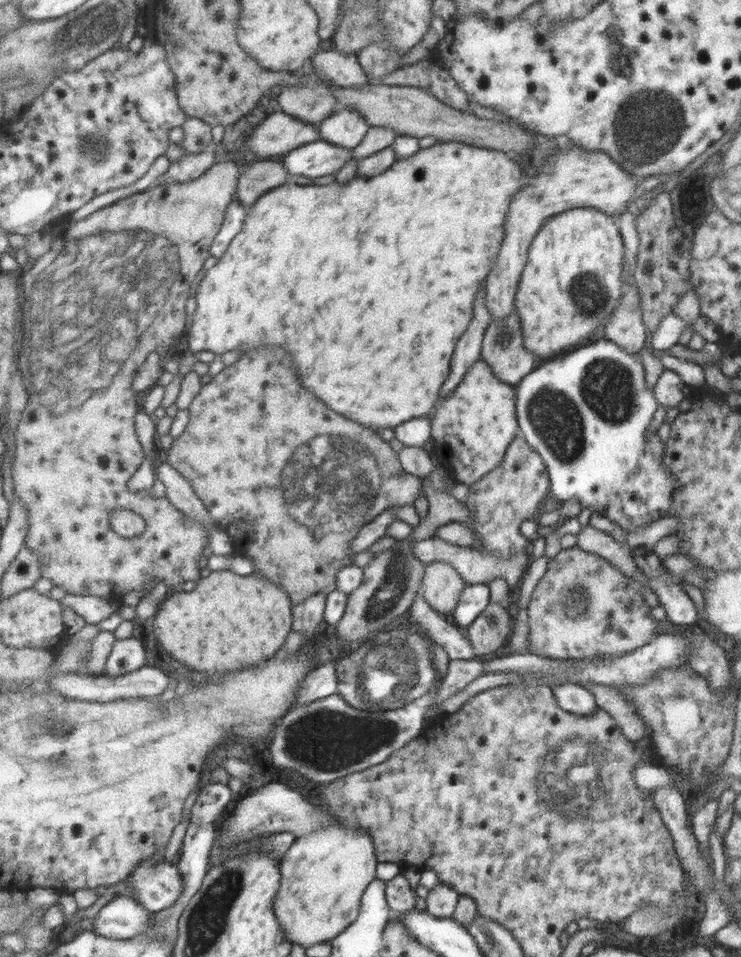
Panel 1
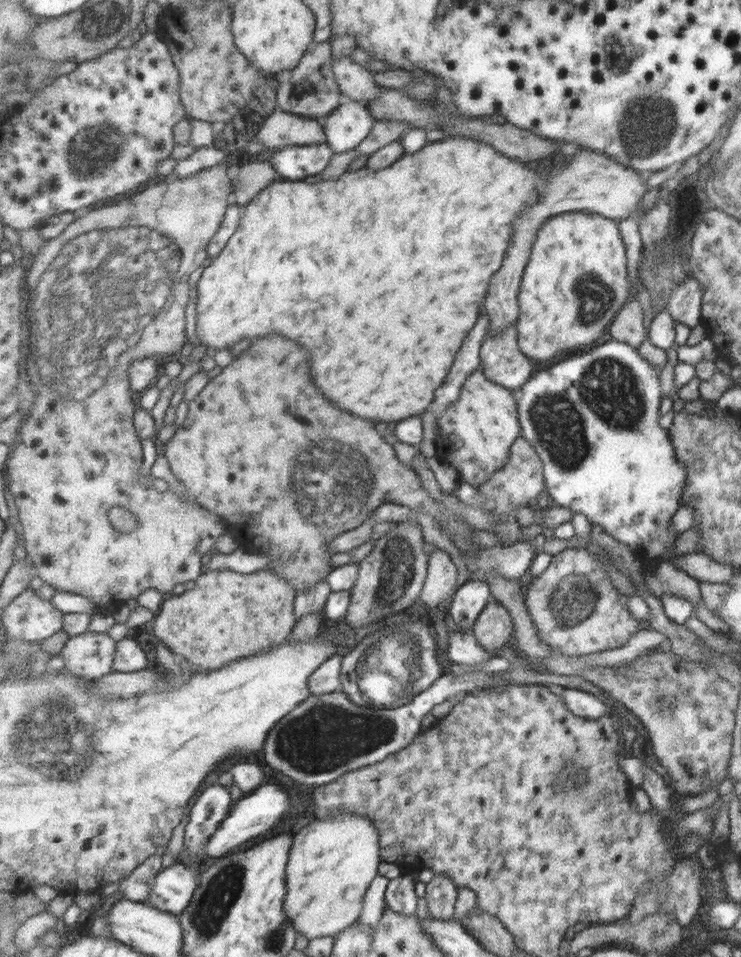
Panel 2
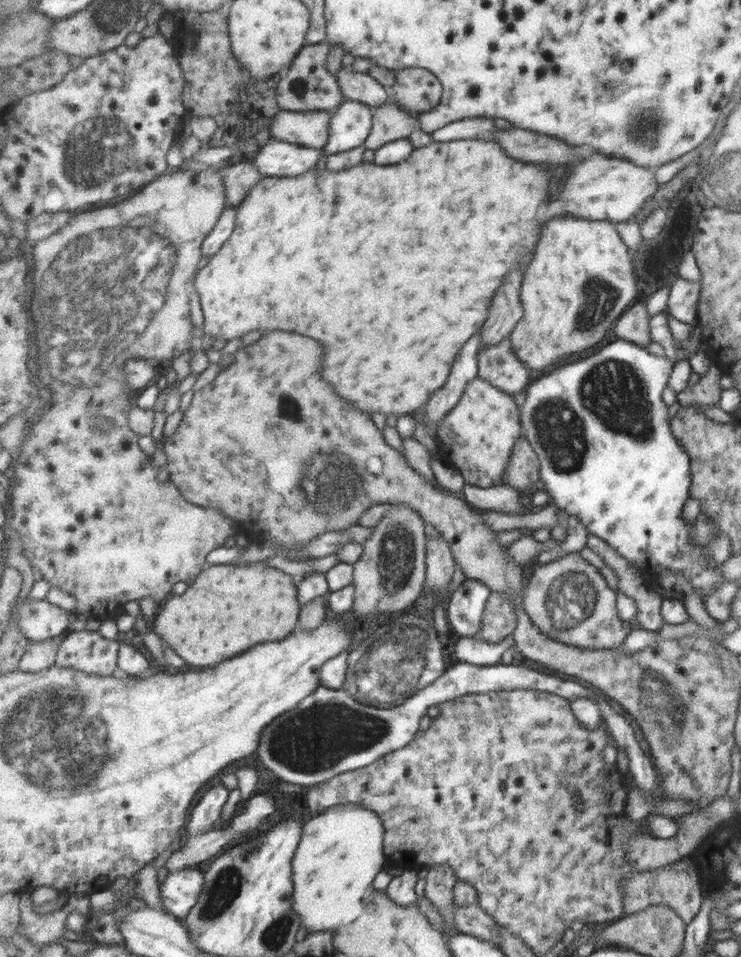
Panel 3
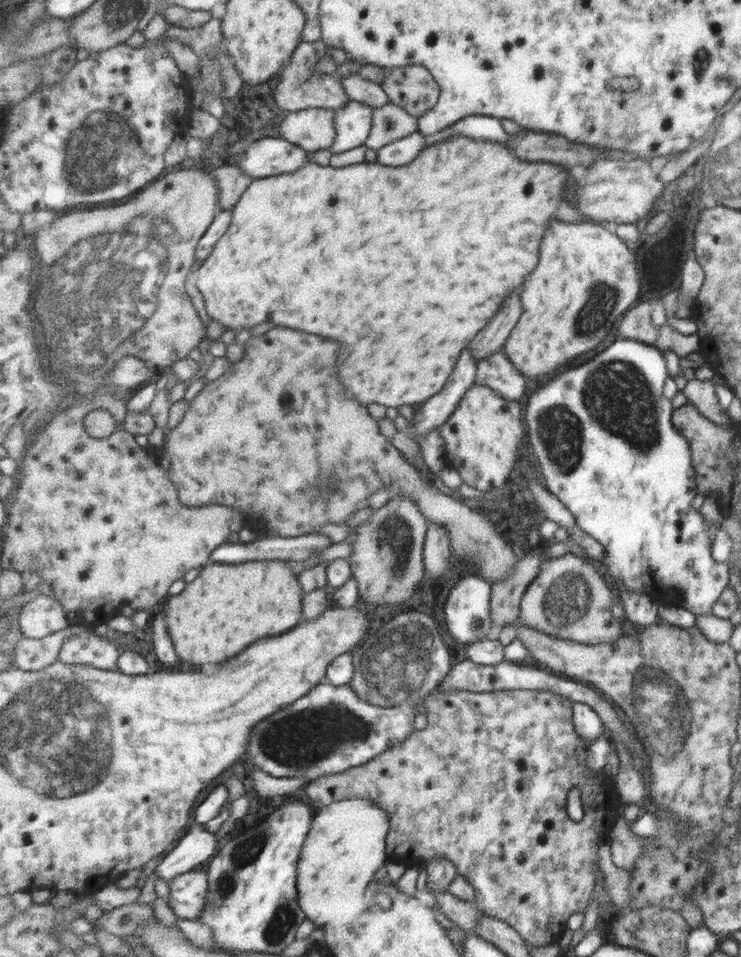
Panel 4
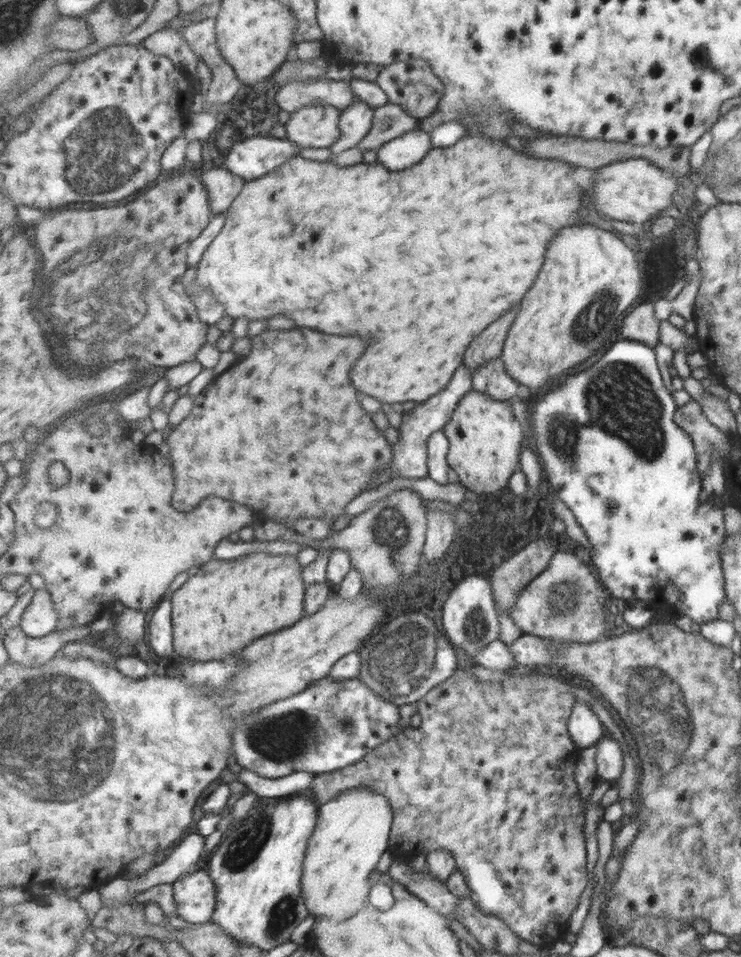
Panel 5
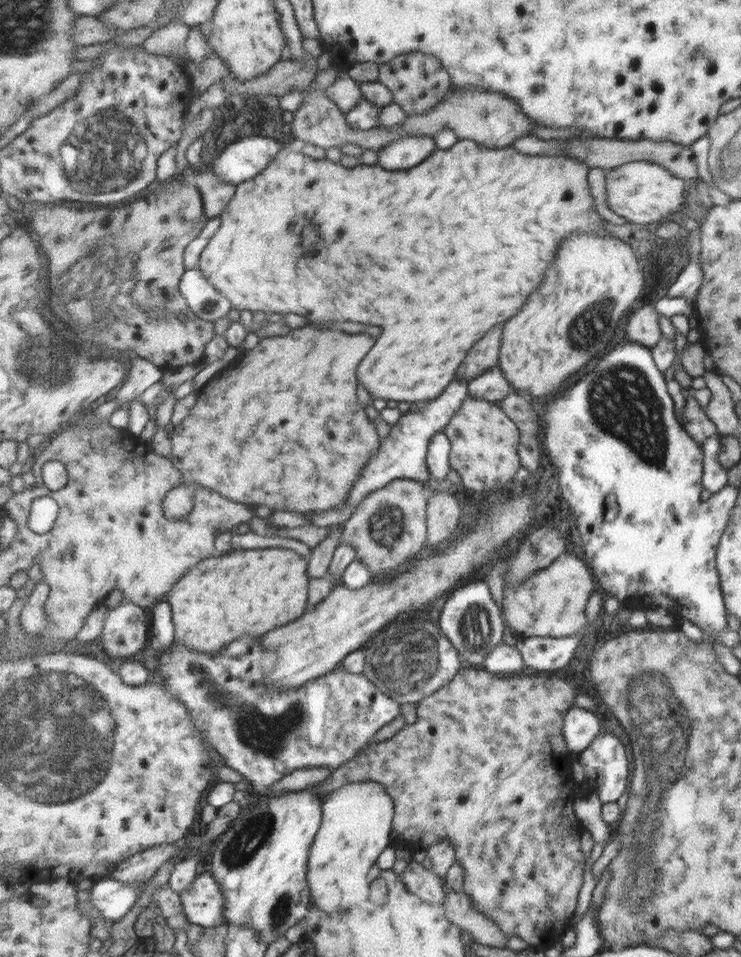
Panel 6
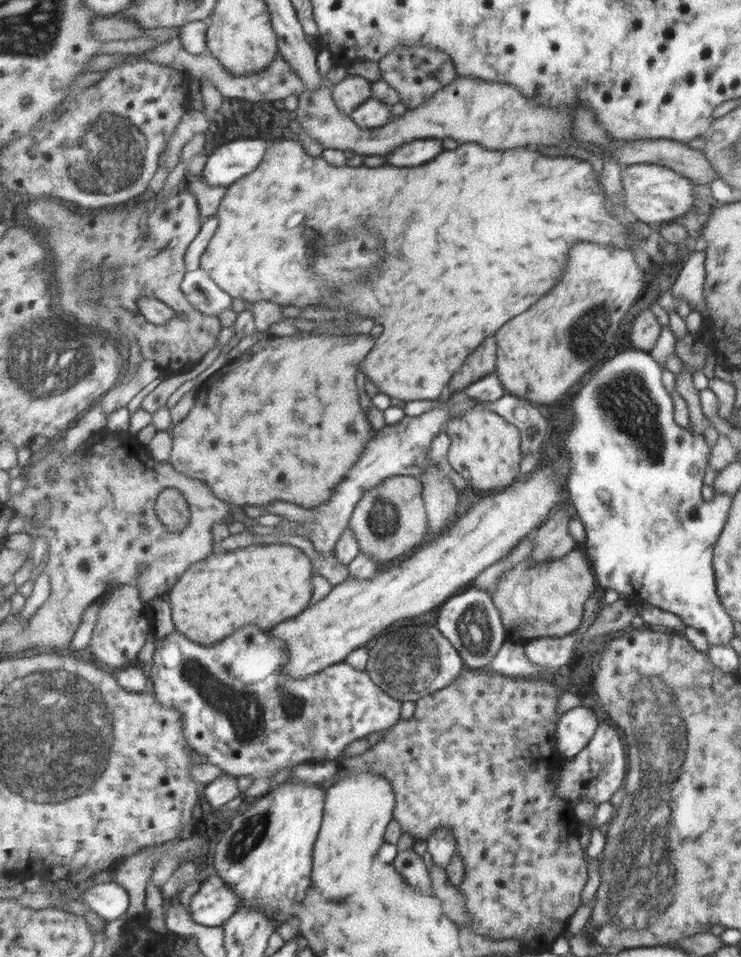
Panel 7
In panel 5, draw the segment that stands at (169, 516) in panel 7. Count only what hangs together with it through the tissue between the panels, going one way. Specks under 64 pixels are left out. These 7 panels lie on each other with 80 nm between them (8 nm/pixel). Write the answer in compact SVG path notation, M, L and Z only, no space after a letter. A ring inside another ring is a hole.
M297 326L286 330L264 330L251 340L250 353L238 365L231 366L213 380L203 394L194 398L194 408L189 416L176 425L167 438L176 480L171 496L175 499L175 510L186 515L207 498L221 496L239 504L255 502L253 508L258 516L290 529L294 523L294 530L295 522L301 518L334 521L343 516L343 510L351 500L371 490L370 482L375 476L383 471L394 473L393 445L373 423L372 414L361 408L359 394L351 378L347 378L353 364L361 358L361 354L365 354L369 344L363 338L321 334L315 329ZM339 360L343 360L341 376L339 372L333 372L333 366Z

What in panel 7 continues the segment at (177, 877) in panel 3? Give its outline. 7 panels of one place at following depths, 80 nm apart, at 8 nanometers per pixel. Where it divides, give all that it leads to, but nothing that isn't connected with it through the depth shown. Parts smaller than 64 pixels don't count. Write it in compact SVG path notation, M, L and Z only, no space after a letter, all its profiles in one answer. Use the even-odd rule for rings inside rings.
M219 875L203 880L191 898L189 911L193 920L208 927L223 927L238 909L242 898Z

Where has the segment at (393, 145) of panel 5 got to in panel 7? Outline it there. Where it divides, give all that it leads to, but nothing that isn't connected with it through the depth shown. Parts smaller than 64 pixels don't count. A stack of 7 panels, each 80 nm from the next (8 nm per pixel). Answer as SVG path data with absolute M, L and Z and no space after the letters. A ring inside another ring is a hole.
M419 139L406 142L384 159L391 166L416 167L431 162L444 151L443 142L440 139Z

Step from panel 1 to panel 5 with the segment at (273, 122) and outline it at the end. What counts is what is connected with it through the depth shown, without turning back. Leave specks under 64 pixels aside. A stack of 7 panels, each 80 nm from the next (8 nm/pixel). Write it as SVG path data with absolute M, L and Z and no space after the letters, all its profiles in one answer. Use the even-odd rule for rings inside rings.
M309 105L290 115L285 123L287 139L303 148L330 148L342 135L340 111L333 105Z

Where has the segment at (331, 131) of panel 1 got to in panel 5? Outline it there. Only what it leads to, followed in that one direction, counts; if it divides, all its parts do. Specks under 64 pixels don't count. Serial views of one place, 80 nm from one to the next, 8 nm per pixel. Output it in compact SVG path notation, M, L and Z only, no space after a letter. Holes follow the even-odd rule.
M359 99L342 111L340 116L341 138L329 148L331 152L334 152L333 155L352 149L369 134L369 130L373 128L375 111L376 108Z

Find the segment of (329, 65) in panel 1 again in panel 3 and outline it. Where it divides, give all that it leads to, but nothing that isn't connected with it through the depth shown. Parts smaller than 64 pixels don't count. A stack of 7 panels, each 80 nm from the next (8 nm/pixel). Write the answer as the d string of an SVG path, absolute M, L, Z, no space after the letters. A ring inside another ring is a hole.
M351 67L339 69L337 73L340 90L347 100L359 101L372 108L385 105L392 98L388 88L381 86L369 74L351 71Z

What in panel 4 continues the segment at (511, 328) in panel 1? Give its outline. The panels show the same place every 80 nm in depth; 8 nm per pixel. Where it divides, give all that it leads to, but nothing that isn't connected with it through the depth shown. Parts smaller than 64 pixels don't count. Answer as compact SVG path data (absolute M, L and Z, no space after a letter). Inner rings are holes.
M504 349L493 356L479 359L476 384L492 388L499 396L519 400L527 390L527 380L516 368Z

